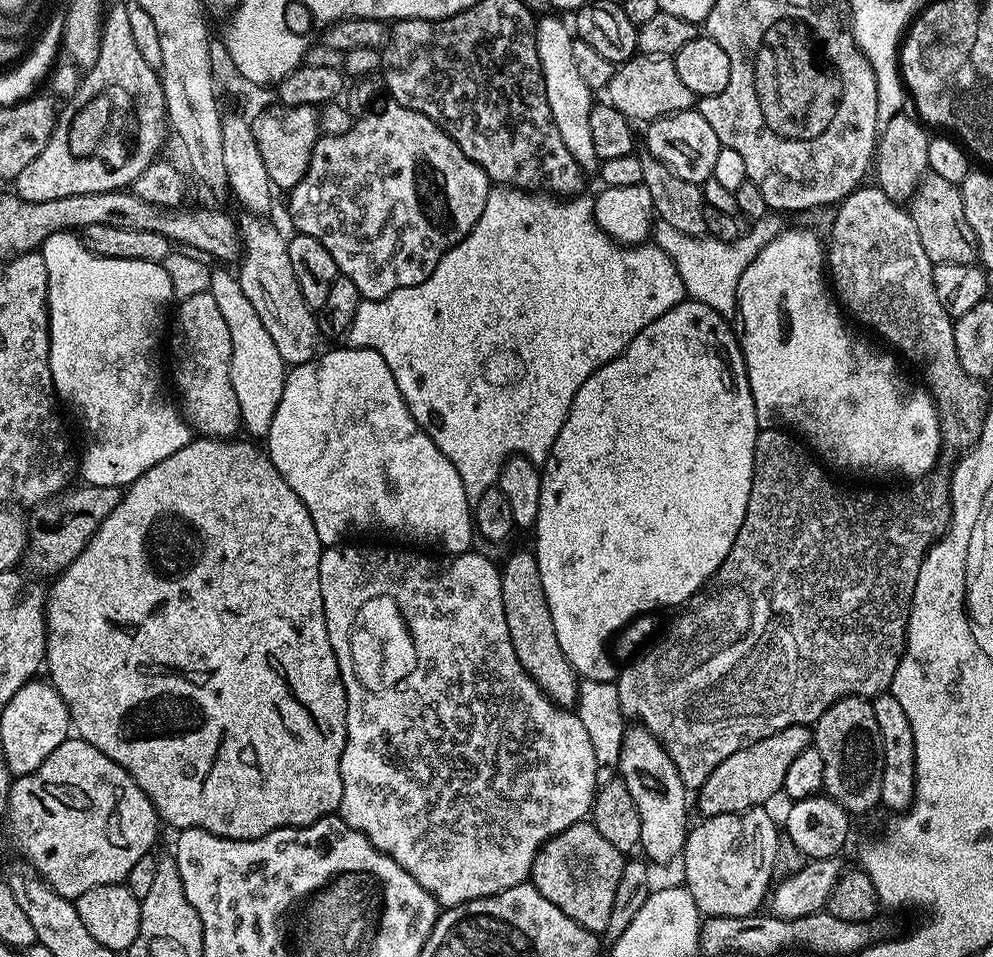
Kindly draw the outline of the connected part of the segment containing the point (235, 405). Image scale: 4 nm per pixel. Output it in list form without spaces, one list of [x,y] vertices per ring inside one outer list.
[[[209,291],[204,293],[194,294],[193,297],[186,297],[179,301],[180,305],[180,317],[176,320],[176,325],[171,325],[170,336],[172,332],[172,380],[176,383],[176,388],[180,391],[180,400],[178,399],[179,407],[182,409],[182,415],[189,424],[192,425],[193,429],[201,437],[204,438],[232,438],[241,431],[242,423],[240,419],[240,410],[238,398],[235,397],[234,386],[231,385],[230,378],[230,366],[231,366],[231,342],[230,342],[230,331],[229,327],[226,326],[225,319],[222,318],[221,311],[218,310],[217,303],[214,302],[214,298],[211,296]]]

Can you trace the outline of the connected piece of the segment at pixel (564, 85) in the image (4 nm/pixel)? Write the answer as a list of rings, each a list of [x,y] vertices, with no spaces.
[[[559,15],[540,16],[536,21],[536,45],[538,46],[538,60],[540,69],[544,75],[544,89],[546,90],[546,102],[550,102],[550,114],[554,118],[554,126],[558,126],[558,134],[562,137],[562,142],[566,142],[566,150],[578,162],[578,166],[584,169],[585,173],[592,174],[597,171],[600,159],[598,154],[594,154],[594,141],[590,135],[590,110],[594,103],[594,93],[590,86],[586,86],[586,81],[581,78],[574,63],[574,39],[573,29],[564,20],[559,20]]]

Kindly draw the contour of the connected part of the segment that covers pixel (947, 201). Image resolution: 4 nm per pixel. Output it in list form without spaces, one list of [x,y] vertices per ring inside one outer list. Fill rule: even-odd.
[[[925,174],[916,187],[916,193],[912,195],[910,215],[918,230],[922,250],[926,250],[926,258],[930,258],[932,265],[946,262],[977,263],[974,230],[970,230],[970,222],[966,222],[966,212],[962,210],[959,184],[951,184],[946,182],[946,178]]]

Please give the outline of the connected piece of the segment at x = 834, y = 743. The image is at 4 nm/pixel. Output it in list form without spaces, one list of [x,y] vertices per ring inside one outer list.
[[[844,696],[833,702],[815,722],[814,746],[822,754],[823,791],[827,795],[852,814],[868,812],[880,804],[884,755],[882,734],[878,734],[878,718],[874,718],[871,699]]]

